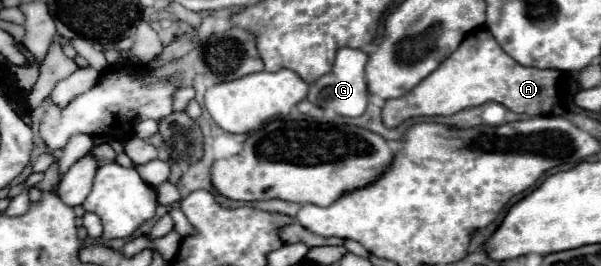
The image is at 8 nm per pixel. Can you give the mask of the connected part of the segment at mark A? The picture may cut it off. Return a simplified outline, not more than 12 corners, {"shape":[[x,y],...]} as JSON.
{"shape":[[470,33],[382,117],[454,115],[496,101],[562,115],[556,69],[518,65]]}

